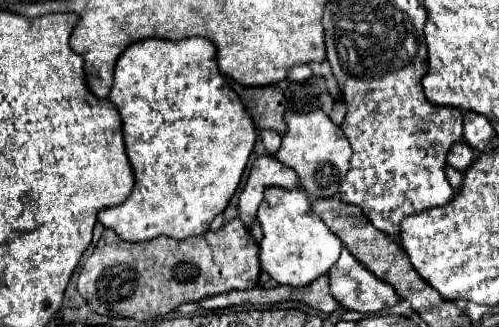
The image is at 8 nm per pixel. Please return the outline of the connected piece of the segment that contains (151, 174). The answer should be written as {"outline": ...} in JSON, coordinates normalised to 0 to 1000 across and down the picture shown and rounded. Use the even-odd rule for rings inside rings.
{"outline":[[[315,113],[283,119],[275,131],[263,131],[242,162],[242,174],[230,193],[230,223],[226,229],[230,229],[230,242],[226,242],[226,272],[218,284],[218,309],[234,327],[234,339],[242,352],[242,370],[246,370],[246,425],[251,425],[255,480],[263,492],[263,511],[267,511],[267,529],[271,529],[271,566],[267,590],[255,602],[251,621],[202,639],[198,645],[198,676],[206,682],[206,694],[226,700],[238,725],[246,725],[246,737],[263,737],[263,743],[299,737],[299,731],[311,731],[319,719],[331,719],[331,725],[343,725],[343,731],[355,731],[355,737],[367,737],[367,731],[387,725],[387,719],[407,719],[411,706],[419,706],[419,688],[431,670],[431,657],[443,651],[455,633],[459,609],[467,602],[467,590],[471,590],[471,578],[483,554],[487,517],[495,505],[499,468],[507,456],[507,437],[511,437],[511,388],[507,388],[507,370],[503,370],[499,346],[491,346],[491,333],[483,321],[483,303],[475,297],[475,284],[459,266],[459,254],[451,248],[451,235],[435,211],[431,138],[423,138],[423,125],[415,125],[407,113],[379,113],[379,119],[363,119],[363,125],[339,125],[339,119],[315,119]]]}

